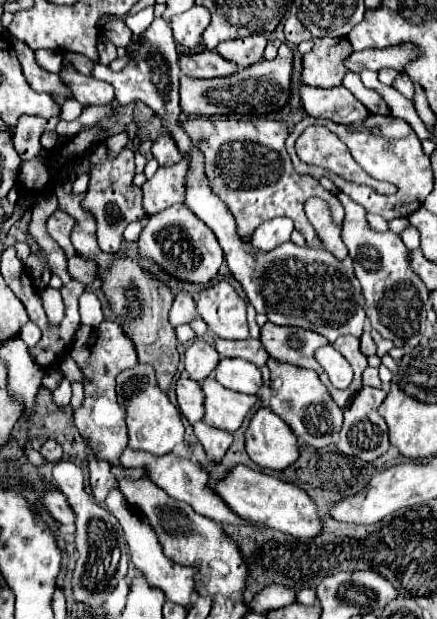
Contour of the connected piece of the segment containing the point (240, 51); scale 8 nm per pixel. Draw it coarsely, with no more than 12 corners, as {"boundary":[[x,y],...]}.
{"boundary":[[262,33],[220,43],[216,51],[240,67],[262,59]]}

